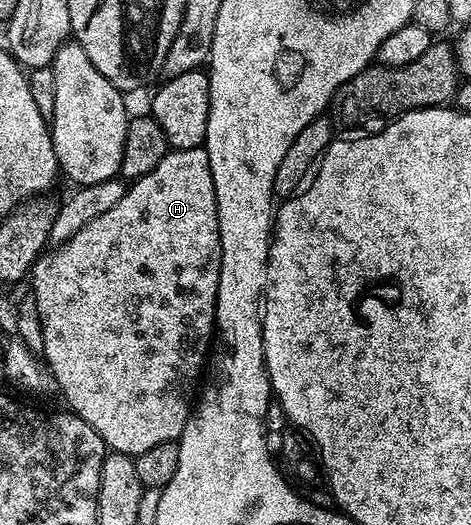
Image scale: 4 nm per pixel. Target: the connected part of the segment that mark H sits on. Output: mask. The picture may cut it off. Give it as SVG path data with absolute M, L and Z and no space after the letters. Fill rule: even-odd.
M203 147L169 150L158 161L150 173L135 180L125 190L122 201L114 209L94 217L90 225L78 229L74 237L66 242L45 250L37 259L30 272L30 292L37 303L38 317L42 331L42 359L52 374L55 386L64 394L67 410L82 417L98 437L102 437L109 452L117 451L133 457L154 449L154 445L179 440L184 431L188 416L192 413L194 396L210 355L210 344L214 339L216 325L216 294L218 293L218 273L220 272L220 234L218 233L218 205L214 193L214 177L210 173L210 157Z

